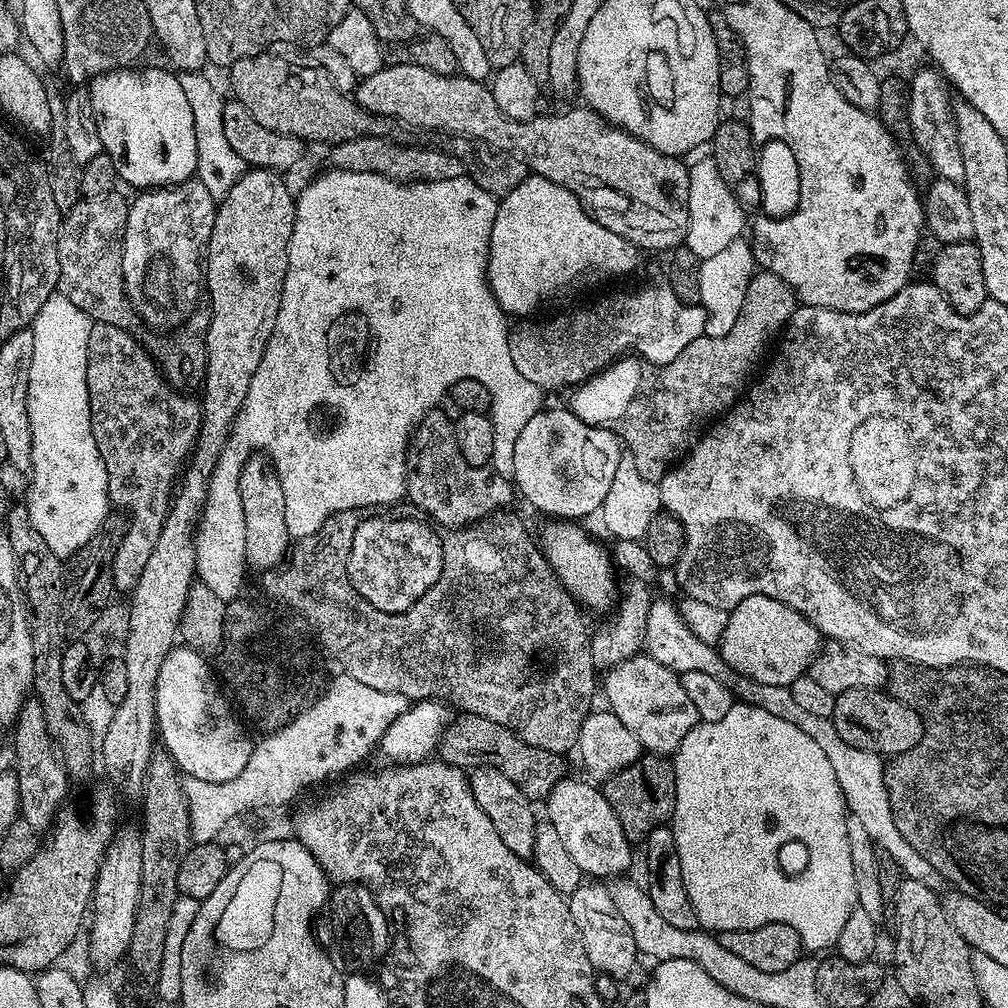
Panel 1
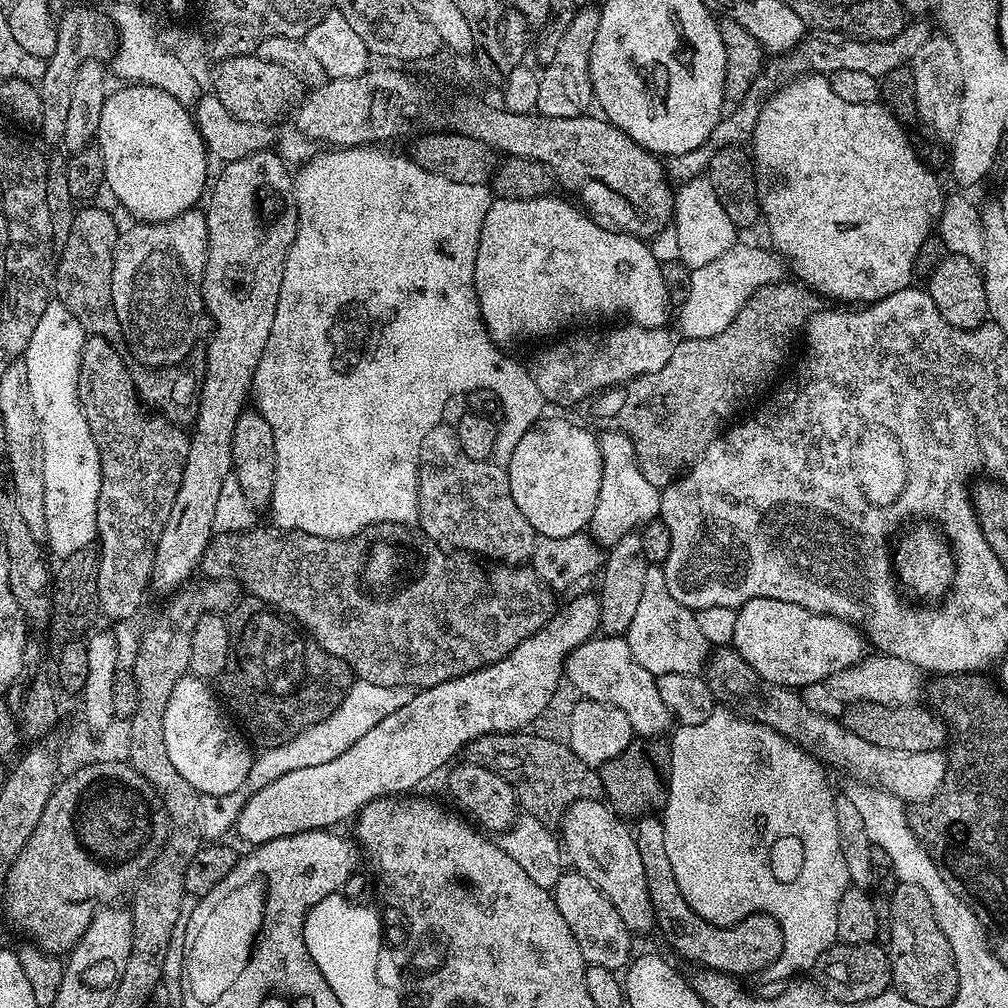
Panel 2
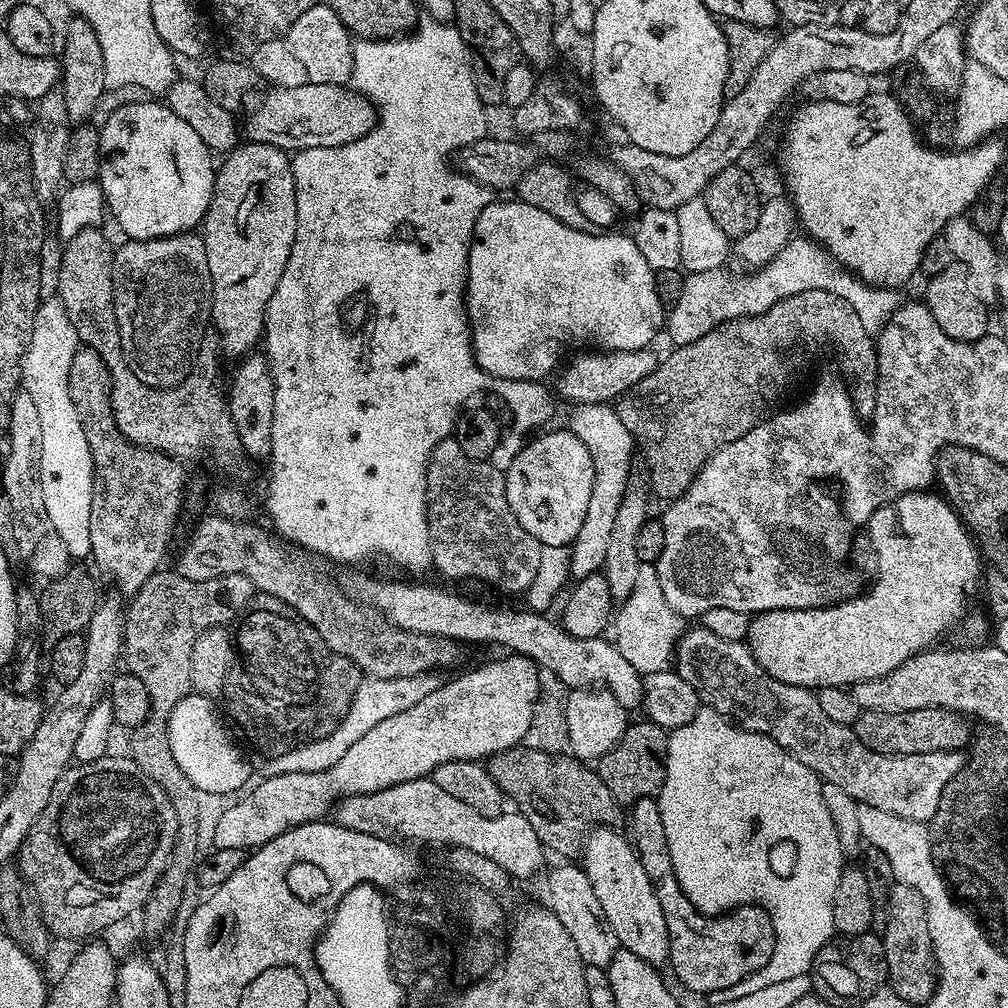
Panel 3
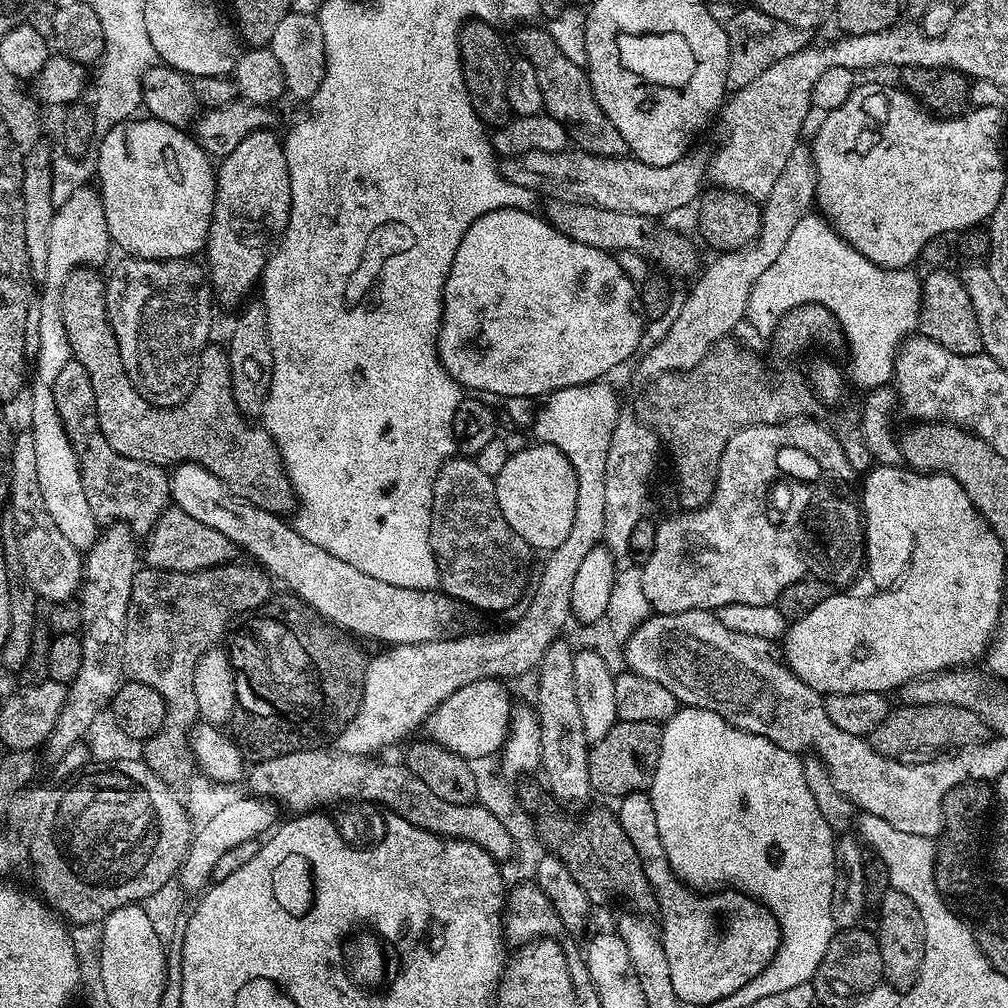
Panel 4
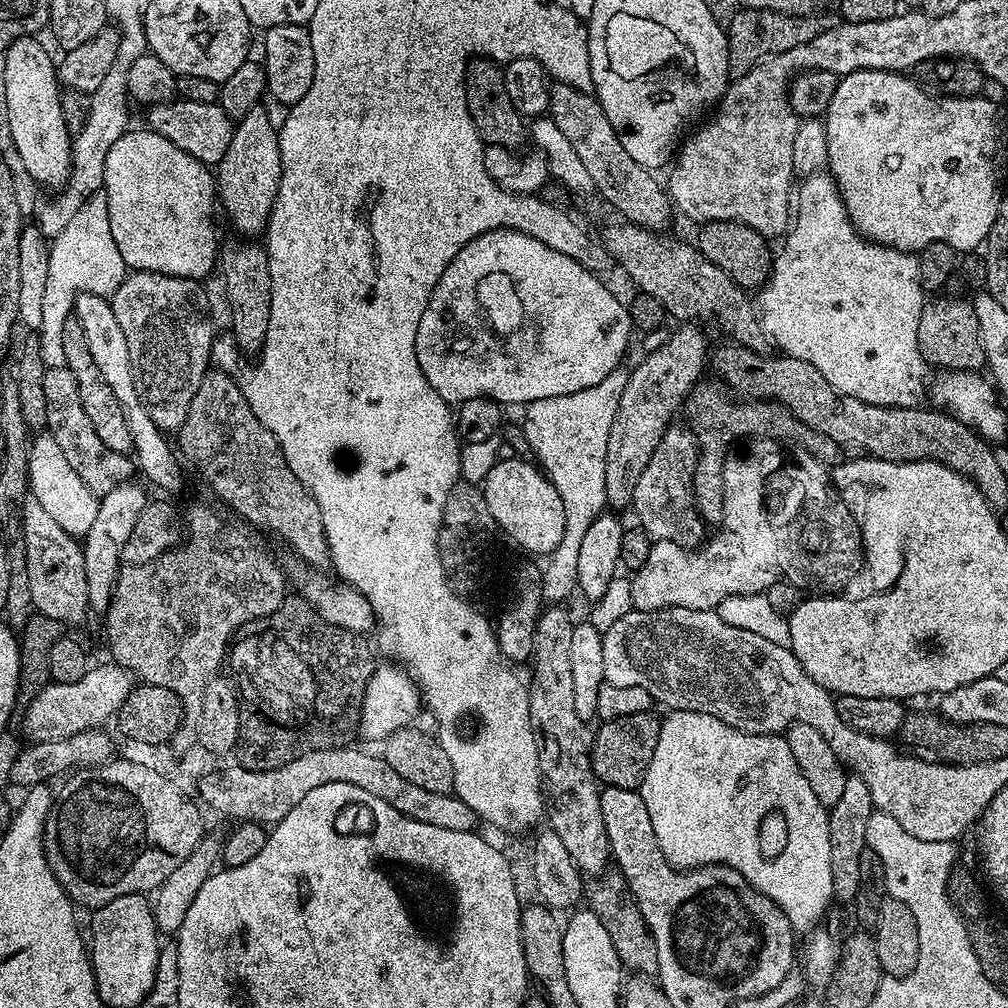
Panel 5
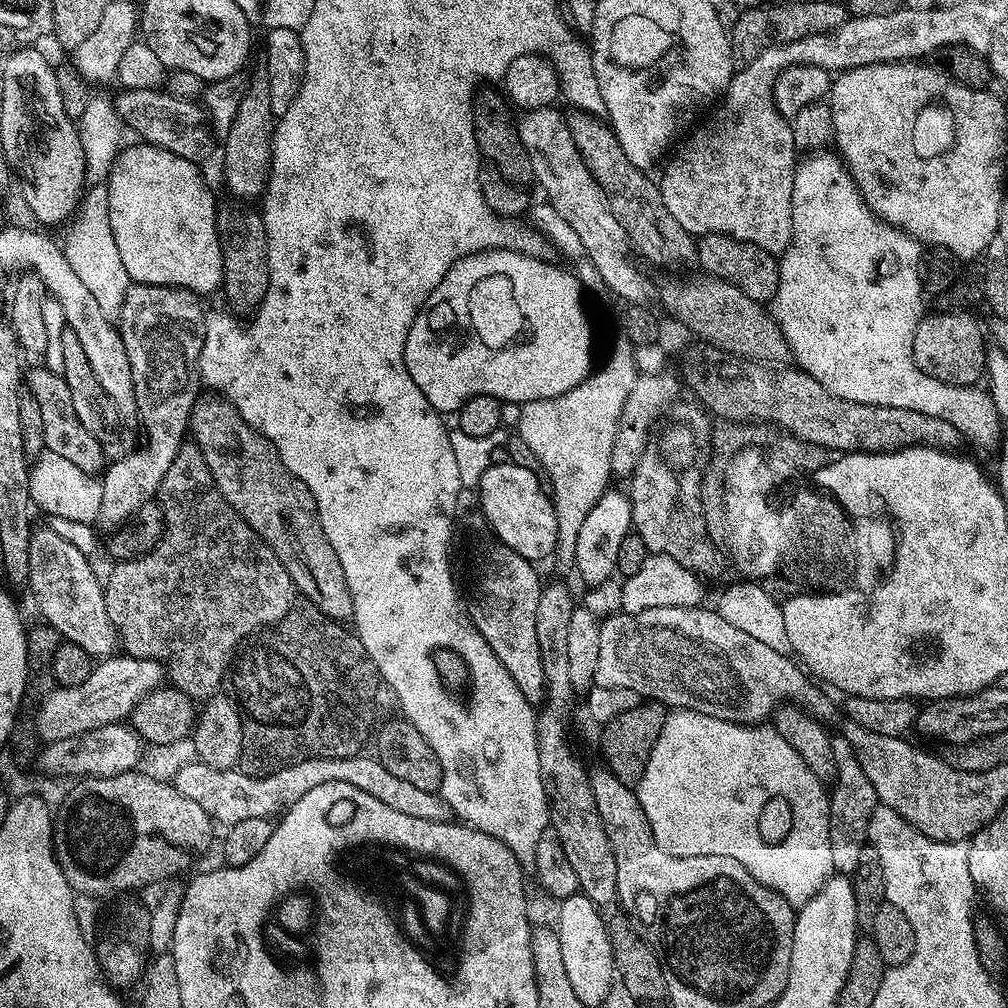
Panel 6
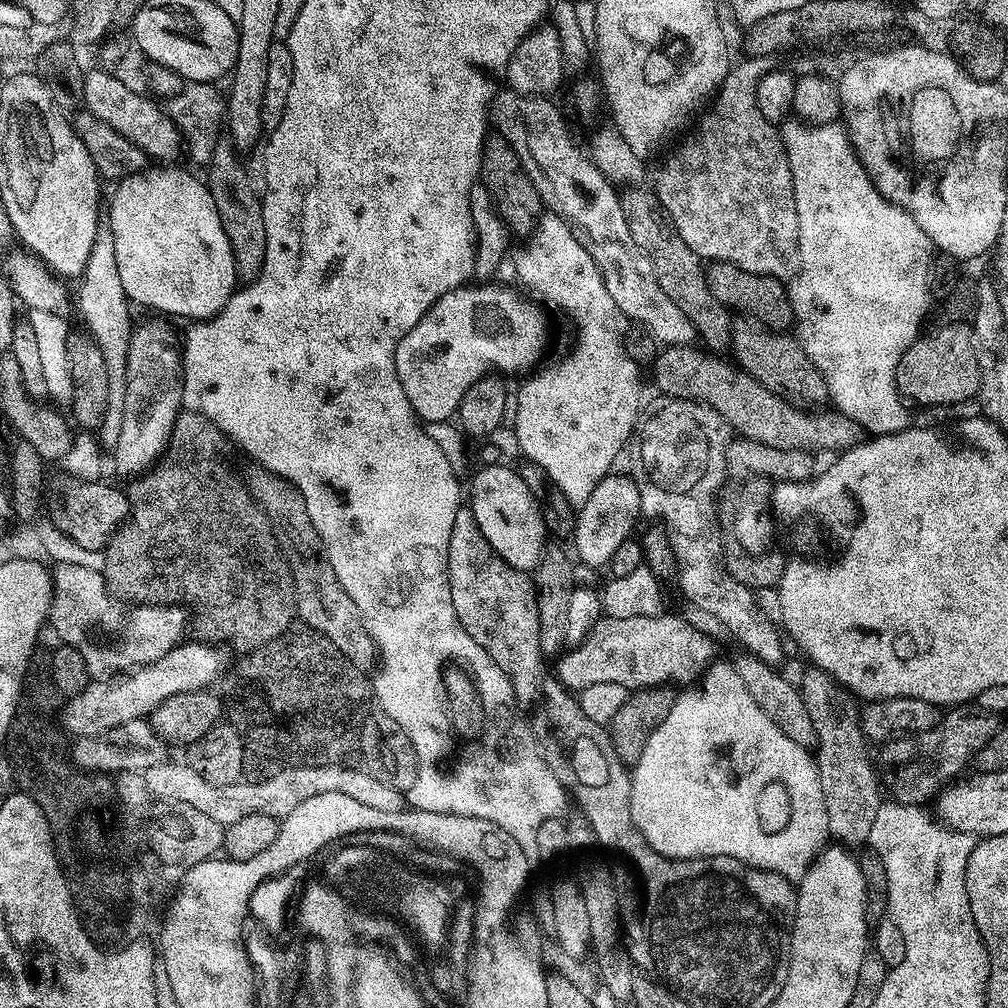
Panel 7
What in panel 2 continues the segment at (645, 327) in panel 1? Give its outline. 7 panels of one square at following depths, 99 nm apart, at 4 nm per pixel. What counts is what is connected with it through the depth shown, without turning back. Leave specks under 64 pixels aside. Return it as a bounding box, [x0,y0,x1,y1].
[530,326,677,408]

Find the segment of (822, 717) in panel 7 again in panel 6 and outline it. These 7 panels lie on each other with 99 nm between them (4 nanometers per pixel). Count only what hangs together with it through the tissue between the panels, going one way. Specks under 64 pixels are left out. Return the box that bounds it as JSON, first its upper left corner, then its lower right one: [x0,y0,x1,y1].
[827,734,878,874]

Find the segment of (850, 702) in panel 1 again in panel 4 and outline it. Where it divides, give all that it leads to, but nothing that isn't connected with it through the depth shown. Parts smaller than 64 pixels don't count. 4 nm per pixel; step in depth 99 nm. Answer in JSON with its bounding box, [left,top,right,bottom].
[870,704,990,764]

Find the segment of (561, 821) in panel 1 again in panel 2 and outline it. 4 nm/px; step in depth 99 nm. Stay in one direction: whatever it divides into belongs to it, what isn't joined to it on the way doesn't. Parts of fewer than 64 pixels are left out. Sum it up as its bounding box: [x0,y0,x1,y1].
[562,799,656,934]

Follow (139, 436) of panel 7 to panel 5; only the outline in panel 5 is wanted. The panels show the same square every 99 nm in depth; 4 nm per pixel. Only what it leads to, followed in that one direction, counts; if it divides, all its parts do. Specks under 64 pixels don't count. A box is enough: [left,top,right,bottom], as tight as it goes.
[82,270,214,613]

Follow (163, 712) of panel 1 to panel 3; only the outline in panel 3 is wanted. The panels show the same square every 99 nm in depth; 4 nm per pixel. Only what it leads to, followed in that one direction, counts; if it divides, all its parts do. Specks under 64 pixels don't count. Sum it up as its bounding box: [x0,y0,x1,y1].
[170,694,248,796]

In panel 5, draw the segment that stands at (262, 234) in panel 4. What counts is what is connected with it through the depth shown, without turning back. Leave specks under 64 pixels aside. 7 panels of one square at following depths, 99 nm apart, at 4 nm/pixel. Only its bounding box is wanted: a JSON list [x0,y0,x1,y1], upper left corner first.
[214,106,280,237]

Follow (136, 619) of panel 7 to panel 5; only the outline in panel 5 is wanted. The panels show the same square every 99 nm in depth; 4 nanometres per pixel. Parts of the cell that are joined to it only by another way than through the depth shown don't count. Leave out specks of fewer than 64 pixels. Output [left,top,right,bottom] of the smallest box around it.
[20,499,90,624]

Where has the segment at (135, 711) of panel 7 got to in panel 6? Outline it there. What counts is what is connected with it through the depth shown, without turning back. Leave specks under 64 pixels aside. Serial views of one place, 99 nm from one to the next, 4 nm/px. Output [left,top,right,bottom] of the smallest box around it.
[36,654,166,742]

